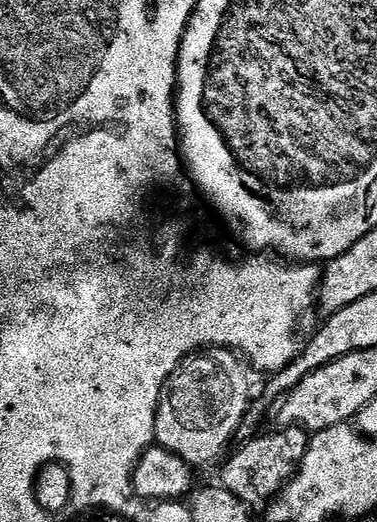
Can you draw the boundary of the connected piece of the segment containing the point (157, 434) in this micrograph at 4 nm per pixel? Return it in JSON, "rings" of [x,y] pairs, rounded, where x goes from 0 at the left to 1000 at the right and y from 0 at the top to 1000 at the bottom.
{"rings":[[[536,669],[480,688],[462,713],[435,730],[419,762],[419,784],[408,789],[408,839],[416,854],[515,898],[528,898],[565,879],[586,881],[589,862],[607,852],[610,839],[618,843],[629,835],[631,818],[653,797],[653,782],[668,770],[650,709],[655,705],[645,690],[623,674],[597,669]]]}

